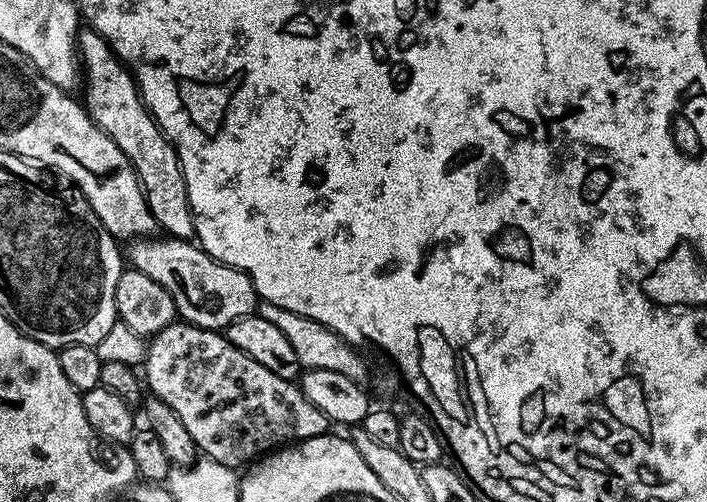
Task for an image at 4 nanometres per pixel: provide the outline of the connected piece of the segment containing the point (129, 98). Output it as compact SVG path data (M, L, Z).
M81 27L76 34L76 55L82 65L82 103L88 117L126 154L132 169L138 174L144 197L148 199L150 210L163 212L191 213L192 207L186 194L186 182L182 174L176 148L168 141L168 135L158 126L152 111L144 105L136 77L114 54L114 50L94 29Z

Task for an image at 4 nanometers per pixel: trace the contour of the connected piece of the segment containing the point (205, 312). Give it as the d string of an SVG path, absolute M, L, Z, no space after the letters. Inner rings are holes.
M148 238L131 245L131 267L154 278L174 298L177 317L185 324L199 328L227 330L238 318L246 318L257 311L256 287L242 270L216 260L199 243L188 240L156 240Z

